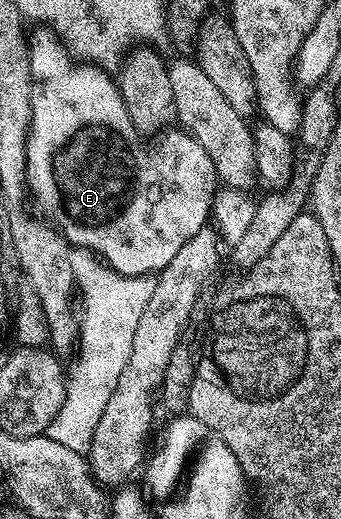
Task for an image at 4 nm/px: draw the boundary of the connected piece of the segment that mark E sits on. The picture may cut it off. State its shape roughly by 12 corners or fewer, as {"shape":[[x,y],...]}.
{"shape":[[34,30],[26,186],[72,248],[162,271],[209,153],[147,155],[116,80]]}

